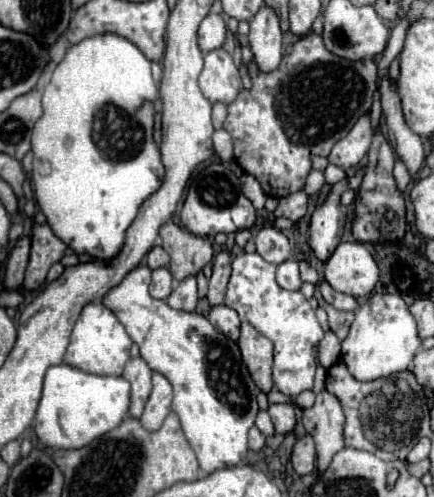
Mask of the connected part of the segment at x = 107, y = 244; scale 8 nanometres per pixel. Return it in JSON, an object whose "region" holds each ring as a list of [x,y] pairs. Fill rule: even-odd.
{"region":[[[99,34],[73,44],[65,58],[55,68],[49,86],[43,92],[43,116],[35,122],[31,136],[33,150],[33,186],[41,212],[47,216],[47,224],[67,246],[77,254],[89,254],[93,258],[109,260],[117,256],[125,240],[125,230],[131,226],[137,210],[157,186],[161,186],[163,166],[161,154],[153,140],[153,110],[139,114],[139,108],[153,108],[159,86],[151,78],[151,60],[127,38],[117,34]],[[115,106],[123,110],[125,126],[121,128],[121,146],[101,148],[93,138],[93,124],[99,110]]]}

